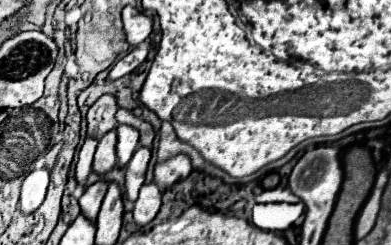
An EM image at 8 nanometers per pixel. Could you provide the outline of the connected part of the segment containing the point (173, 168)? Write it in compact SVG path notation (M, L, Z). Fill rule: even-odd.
M180 153L176 157L170 157L162 163L156 163L156 169L154 169L154 181L160 185L160 189L168 189L172 187L176 181L180 179L186 179L192 171L192 163L190 163L190 157Z

